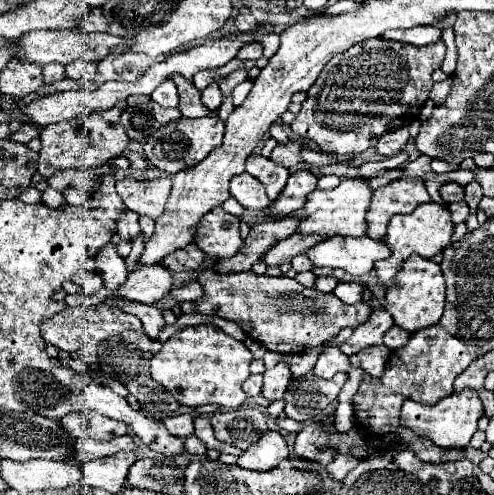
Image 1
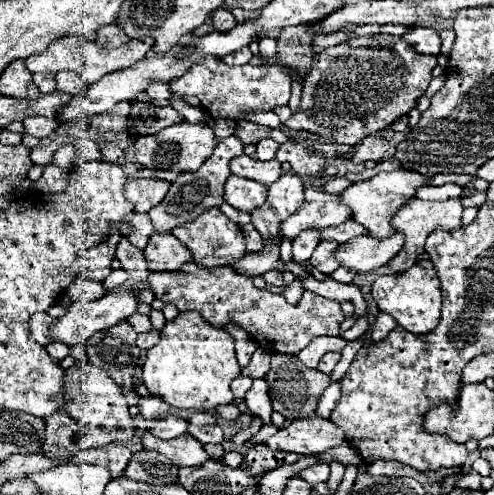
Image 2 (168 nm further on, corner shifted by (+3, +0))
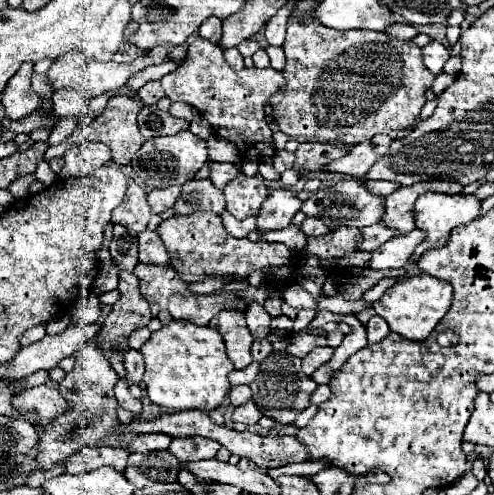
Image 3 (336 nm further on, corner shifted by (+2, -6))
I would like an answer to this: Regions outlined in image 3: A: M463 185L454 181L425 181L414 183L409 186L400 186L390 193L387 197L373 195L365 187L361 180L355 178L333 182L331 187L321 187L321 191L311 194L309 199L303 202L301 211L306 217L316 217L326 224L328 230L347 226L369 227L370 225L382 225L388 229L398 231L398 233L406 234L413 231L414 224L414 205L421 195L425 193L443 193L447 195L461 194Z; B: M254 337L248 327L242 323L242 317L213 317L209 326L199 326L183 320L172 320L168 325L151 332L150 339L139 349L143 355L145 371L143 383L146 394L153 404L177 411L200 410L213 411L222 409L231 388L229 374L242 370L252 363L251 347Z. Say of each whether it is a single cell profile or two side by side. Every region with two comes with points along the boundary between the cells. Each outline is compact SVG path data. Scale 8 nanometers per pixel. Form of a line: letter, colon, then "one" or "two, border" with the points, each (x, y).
A: two, border (383, 197), (384, 212), (377, 220), (377, 223)
B: two, border (208, 326), (214, 328), (221, 335), (226, 354), (235, 369)

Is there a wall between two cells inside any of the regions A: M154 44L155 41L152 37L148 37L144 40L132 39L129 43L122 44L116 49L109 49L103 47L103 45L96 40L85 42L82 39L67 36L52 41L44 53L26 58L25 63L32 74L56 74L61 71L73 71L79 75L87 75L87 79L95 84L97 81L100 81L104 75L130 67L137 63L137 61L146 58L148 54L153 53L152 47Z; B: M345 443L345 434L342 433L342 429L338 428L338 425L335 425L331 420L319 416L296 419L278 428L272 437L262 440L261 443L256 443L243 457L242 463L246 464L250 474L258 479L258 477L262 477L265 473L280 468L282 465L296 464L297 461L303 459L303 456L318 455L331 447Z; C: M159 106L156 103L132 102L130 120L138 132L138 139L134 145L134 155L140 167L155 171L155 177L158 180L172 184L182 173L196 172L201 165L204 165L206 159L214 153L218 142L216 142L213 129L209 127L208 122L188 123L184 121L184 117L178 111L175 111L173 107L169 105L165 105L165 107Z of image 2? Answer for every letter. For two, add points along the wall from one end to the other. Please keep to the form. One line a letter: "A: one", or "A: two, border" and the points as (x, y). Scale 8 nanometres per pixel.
A: one
B: two, border (260, 443), (274, 451), (294, 452), (302, 456)
C: two, border (183, 120), (166, 126), (152, 134), (138, 136)

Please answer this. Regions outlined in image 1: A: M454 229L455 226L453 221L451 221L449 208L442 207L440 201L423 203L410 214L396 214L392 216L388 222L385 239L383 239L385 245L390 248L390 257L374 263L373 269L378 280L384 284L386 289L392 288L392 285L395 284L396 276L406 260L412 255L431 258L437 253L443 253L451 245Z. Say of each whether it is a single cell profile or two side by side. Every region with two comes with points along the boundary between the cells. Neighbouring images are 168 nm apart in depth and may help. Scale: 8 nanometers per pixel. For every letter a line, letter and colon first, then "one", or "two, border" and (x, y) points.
A: one

